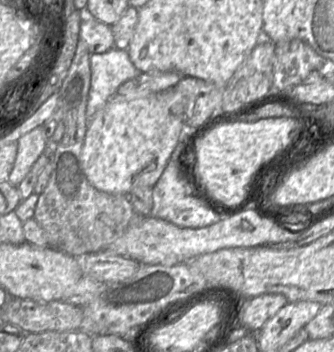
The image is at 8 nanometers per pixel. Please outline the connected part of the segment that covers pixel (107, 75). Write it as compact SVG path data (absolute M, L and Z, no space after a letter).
M113 47L105 53L91 54L90 68L91 84L86 109L88 119L91 119L100 108L105 106L123 83L141 74L131 62L127 50L120 50L116 47Z

